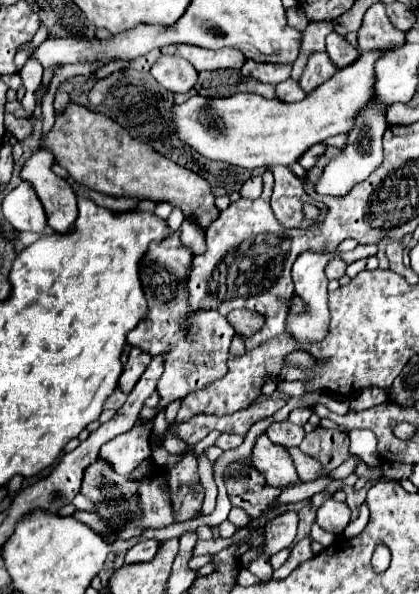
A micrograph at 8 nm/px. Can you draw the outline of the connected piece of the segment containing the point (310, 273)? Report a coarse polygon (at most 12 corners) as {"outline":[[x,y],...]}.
{"outline":[[305,252],[293,264],[301,312],[285,330],[299,346],[329,328],[325,266],[333,254]]}

